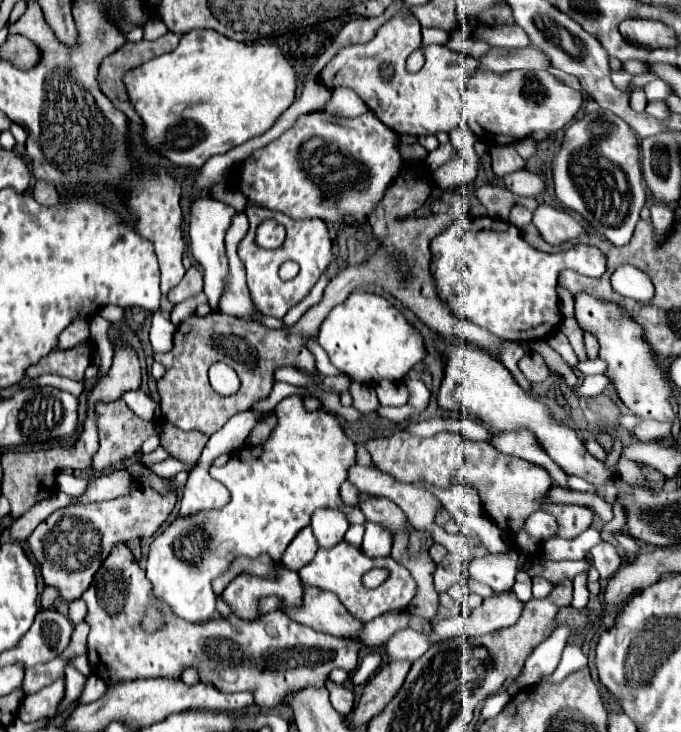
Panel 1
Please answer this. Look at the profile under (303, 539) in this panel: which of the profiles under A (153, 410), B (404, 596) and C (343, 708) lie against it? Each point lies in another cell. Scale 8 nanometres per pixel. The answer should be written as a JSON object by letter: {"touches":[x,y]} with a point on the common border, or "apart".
{"A":"apart","B":{"touches":[309,561]},"C":"apart"}

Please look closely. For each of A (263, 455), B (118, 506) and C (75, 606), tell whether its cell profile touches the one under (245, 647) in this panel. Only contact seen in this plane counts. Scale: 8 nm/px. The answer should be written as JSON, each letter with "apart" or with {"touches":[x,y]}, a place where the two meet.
{"A":{"touches":[184,618]},"B":{"touches":[101,565]},"C":{"touches":[87,608]}}

